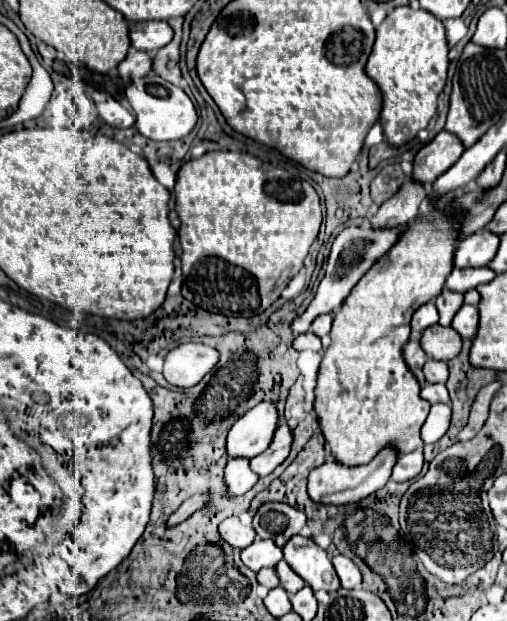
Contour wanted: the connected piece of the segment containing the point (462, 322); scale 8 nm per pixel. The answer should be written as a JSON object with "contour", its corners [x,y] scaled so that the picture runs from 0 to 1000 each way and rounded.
{"contour":[[[913,491],[901,501],[901,507],[897,507],[890,523],[897,527],[897,533],[905,533],[905,539],[913,546],[933,546],[937,536],[941,536],[941,523],[945,523],[945,501],[941,501],[941,494]]]}

